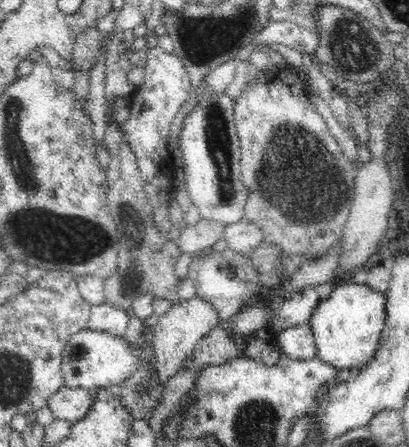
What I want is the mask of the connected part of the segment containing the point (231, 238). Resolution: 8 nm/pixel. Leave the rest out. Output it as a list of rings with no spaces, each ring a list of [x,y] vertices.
[[[244,218],[228,225],[224,229],[223,238],[226,239],[228,248],[244,254],[256,250],[256,246],[264,241],[261,228]]]

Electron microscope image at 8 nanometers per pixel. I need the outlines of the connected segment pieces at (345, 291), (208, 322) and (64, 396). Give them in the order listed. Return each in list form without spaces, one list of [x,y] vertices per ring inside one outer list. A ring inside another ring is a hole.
[[[361,278],[346,280],[336,285],[326,299],[321,300],[310,317],[316,356],[336,370],[354,374],[364,369],[379,350],[386,321],[386,296],[364,284]]]
[[[199,297],[192,298],[192,300],[182,300],[178,304],[174,304],[166,314],[159,317],[158,324],[151,329],[154,342],[154,371],[158,377],[158,383],[166,385],[170,378],[183,368],[183,363],[190,360],[194,348],[200,340],[208,332],[212,332],[220,320],[222,318],[218,315],[218,311]]]
[[[62,385],[58,392],[52,395],[47,406],[53,412],[54,419],[68,420],[75,423],[86,416],[92,404],[94,404],[94,389],[70,388]]]

